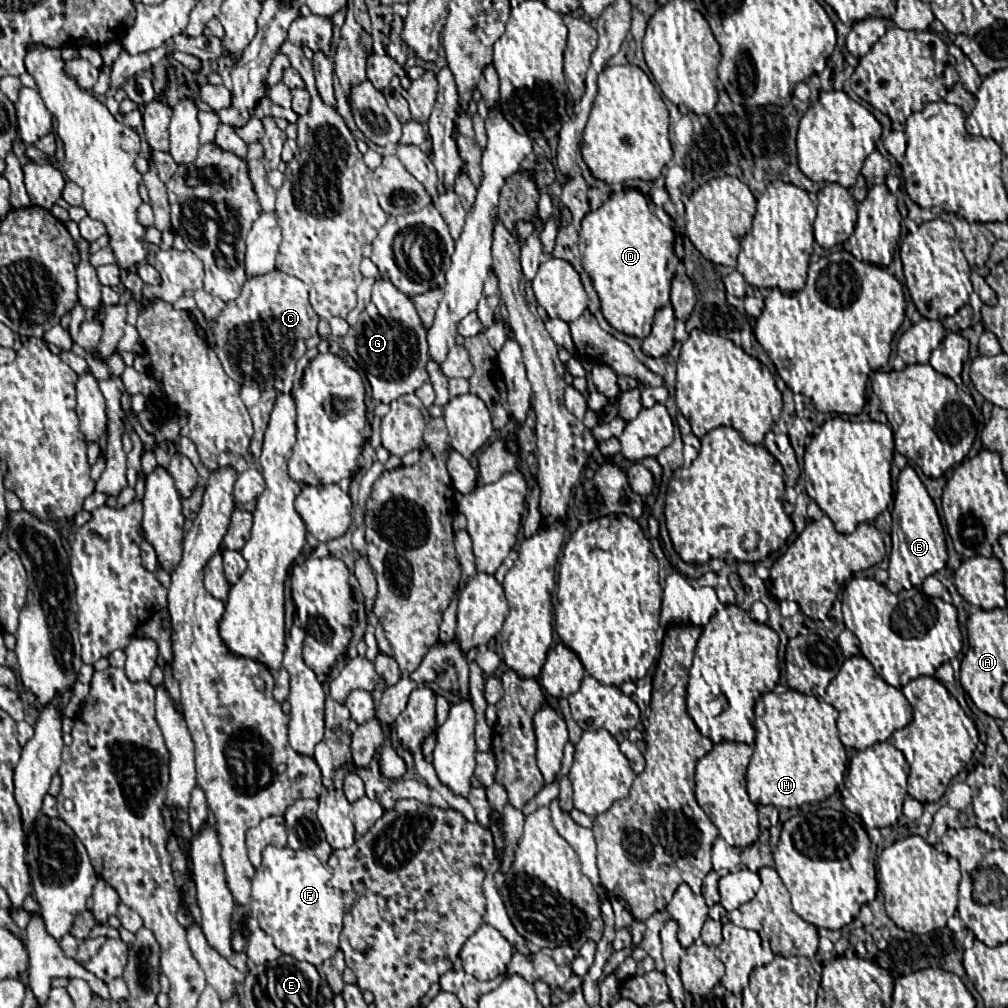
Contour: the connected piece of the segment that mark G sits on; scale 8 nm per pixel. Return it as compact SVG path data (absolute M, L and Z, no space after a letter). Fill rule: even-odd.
M382 278L376 280L370 304L360 312L358 322L348 330L342 342L348 354L364 370L372 386L372 398L378 402L390 404L404 394L416 392L428 382L428 344L420 316L416 314L412 300Z

